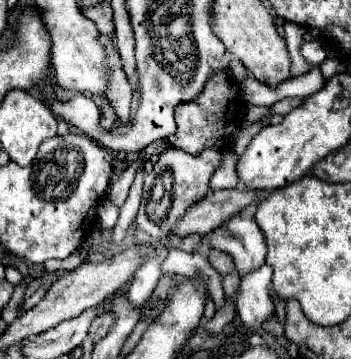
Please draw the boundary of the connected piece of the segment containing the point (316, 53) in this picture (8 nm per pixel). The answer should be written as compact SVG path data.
M312 40L312 42L302 42L300 46L300 54L306 58L308 64L312 66L320 66L324 60L326 60L326 48L318 42L318 40Z

